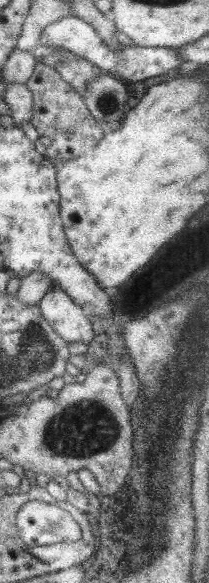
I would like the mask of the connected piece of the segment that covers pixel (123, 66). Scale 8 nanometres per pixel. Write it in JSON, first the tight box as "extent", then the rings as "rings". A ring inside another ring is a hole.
{"extent":[38,16,185,81],"rings":[[[67,16],[46,25],[40,33],[38,42],[42,46],[62,47],[62,50],[96,65],[102,73],[117,76],[122,81],[144,81],[148,77],[158,77],[170,69],[176,69],[180,63],[185,63],[176,50],[169,48],[123,46],[120,52],[112,52],[106,44],[102,44],[92,26],[75,16]]]}

